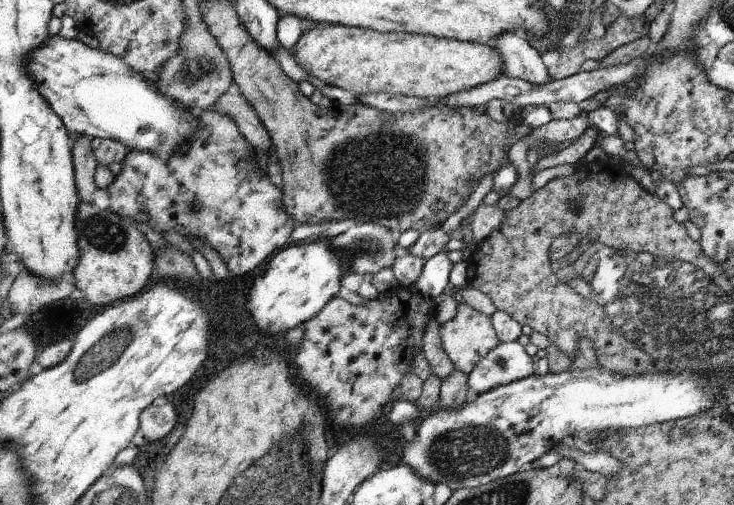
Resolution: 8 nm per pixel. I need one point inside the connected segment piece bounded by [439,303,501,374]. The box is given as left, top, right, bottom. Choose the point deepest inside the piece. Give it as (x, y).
(466, 339)

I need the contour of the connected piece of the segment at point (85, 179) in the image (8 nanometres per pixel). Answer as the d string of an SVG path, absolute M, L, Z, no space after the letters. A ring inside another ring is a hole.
M82 134L73 143L72 154L74 154L74 172L76 172L76 188L80 199L85 202L93 202L92 193L94 192L94 174L97 168L97 158L93 152L93 136Z

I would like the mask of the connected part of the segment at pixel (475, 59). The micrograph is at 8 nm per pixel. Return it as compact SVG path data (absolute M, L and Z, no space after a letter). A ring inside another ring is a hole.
M343 25L318 26L303 32L291 52L298 66L308 75L356 96L387 93L442 98L488 83L502 75L503 69L495 48L481 42L406 32L380 33Z

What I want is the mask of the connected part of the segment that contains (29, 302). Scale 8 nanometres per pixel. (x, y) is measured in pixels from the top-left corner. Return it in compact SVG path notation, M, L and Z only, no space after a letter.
M22 267L20 275L12 284L8 295L8 302L10 302L10 306L13 309L12 314L26 313L31 316L47 303L53 303L54 301L66 298L66 296L70 296L74 289L75 286L70 279L62 278L48 281Z

